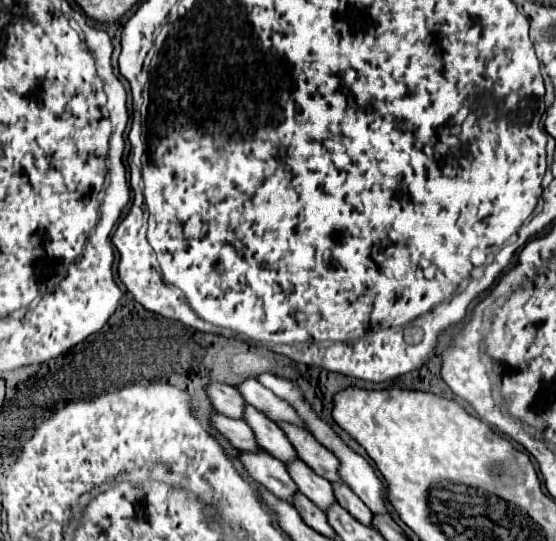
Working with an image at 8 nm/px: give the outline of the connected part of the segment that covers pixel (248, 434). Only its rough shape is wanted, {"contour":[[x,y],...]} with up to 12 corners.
{"contour":[[214,411],[210,425],[236,449],[254,451],[258,443],[242,419]]}

